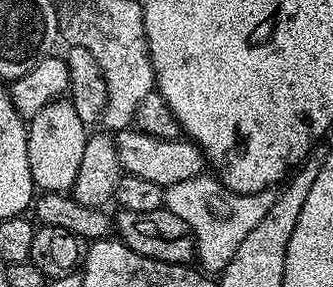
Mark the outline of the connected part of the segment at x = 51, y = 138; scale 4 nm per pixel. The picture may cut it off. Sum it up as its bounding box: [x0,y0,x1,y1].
[26,98,88,193]

